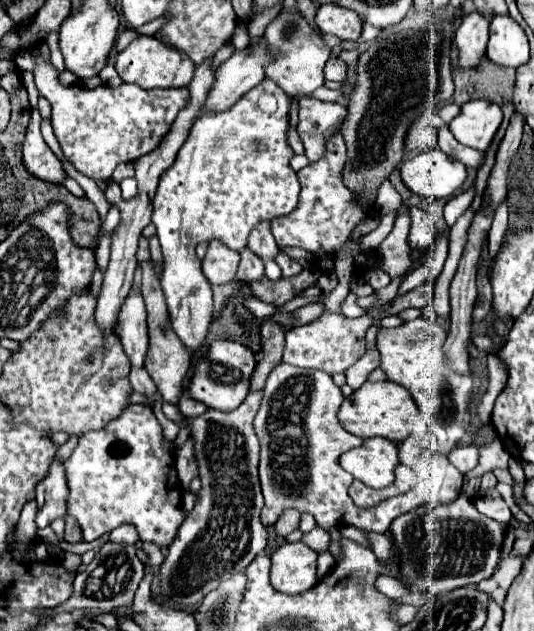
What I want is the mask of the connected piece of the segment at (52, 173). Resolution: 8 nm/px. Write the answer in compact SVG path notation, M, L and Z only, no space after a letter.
M33 109L31 113L27 135L23 141L23 163L27 171L37 179L59 185L63 185L65 181L65 171L61 167L61 161L53 155L53 151L47 147L47 143L41 137L41 117L37 109Z

